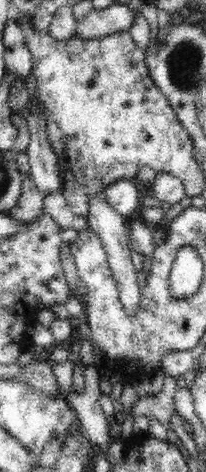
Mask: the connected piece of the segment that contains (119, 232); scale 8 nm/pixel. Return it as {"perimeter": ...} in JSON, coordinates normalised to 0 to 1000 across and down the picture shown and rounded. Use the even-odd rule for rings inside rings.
{"perimeter":[[[505,405],[461,411],[442,419],[442,428],[432,428],[427,483],[481,498],[500,525],[519,532],[524,555],[539,574],[553,578],[558,595],[568,595],[568,608],[578,608],[578,633],[587,633],[617,667],[650,674],[650,665],[670,659],[684,612],[665,600],[670,574],[646,564],[636,549],[631,487],[617,468],[519,430]]]}

